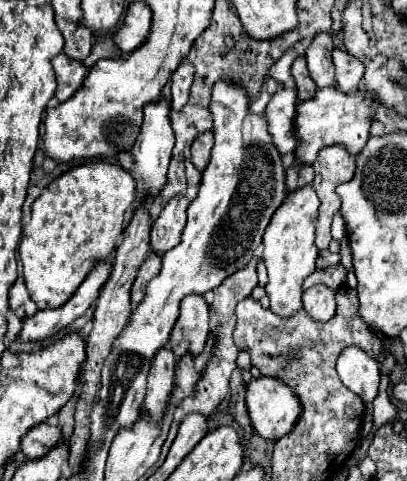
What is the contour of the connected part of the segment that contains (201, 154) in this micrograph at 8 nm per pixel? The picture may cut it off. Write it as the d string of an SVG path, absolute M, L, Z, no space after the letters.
M206 131L206 133L200 133L194 143L192 143L192 163L198 171L204 171L208 161L210 161L210 151L212 151L212 145L214 145L214 137L212 137L212 131Z

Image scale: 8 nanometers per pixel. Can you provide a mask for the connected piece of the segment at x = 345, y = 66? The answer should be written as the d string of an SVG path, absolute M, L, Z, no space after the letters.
M334 49L332 59L334 59L334 67L336 67L338 89L344 93L358 91L360 79L364 75L364 65L360 65L360 61L356 61L356 57L352 57L350 53L346 53L342 49Z

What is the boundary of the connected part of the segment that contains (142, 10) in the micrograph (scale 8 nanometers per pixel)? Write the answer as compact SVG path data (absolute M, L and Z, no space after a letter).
M142 1L130 3L124 15L124 23L114 33L116 47L124 53L138 49L146 41L146 35L150 31L150 19L152 19L152 11L148 9L148 5L144 5Z

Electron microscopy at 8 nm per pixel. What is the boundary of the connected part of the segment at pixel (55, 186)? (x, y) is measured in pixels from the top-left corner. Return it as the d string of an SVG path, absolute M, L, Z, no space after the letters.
M102 161L72 167L70 171L54 179L48 187L44 187L42 195L32 203L32 219L24 227L18 245L22 277L30 293L30 299L38 305L38 309L56 309L64 305L80 287L80 283L90 273L94 263L98 259L106 259L112 255L112 251L120 243L126 213L134 203L134 189L136 183L128 171L124 171L120 165Z

